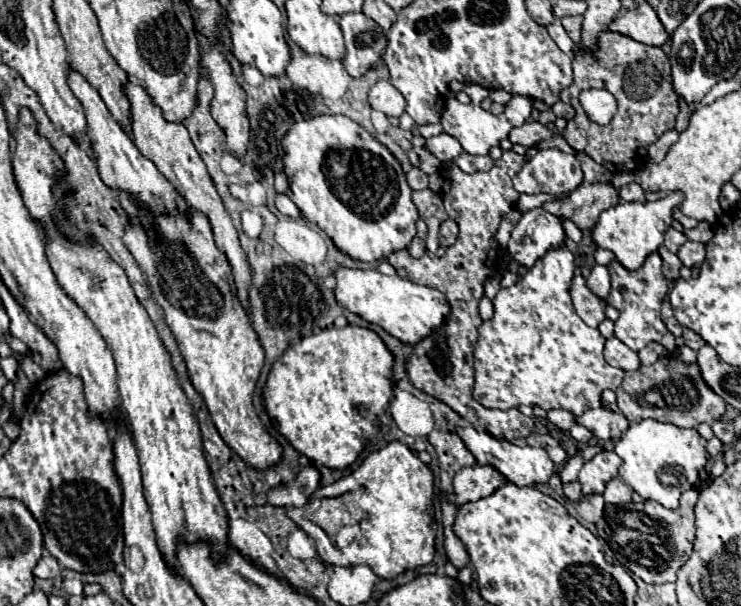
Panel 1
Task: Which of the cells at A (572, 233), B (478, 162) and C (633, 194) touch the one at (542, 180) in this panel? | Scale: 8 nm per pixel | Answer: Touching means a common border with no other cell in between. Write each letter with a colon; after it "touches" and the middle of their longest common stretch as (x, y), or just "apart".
A: apart
B: apart
C: apart

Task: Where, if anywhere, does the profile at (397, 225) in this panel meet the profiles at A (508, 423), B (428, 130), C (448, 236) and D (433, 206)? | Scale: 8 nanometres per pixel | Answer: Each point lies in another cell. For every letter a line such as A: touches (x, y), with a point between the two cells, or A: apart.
A: touches (396, 251)
B: apart
C: apart
D: touches (414, 205)

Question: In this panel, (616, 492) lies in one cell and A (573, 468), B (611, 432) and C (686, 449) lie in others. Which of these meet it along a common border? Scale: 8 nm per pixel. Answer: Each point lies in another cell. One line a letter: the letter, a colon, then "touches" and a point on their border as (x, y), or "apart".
A: apart
B: apart
C: touches (627, 484)

